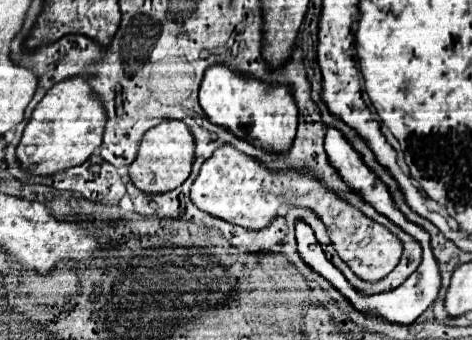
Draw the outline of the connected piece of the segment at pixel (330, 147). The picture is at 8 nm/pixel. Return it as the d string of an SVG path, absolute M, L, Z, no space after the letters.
M327 128L325 136L325 152L327 152L331 165L339 172L340 176L347 182L352 190L355 190L360 196L363 196L371 206L375 206L377 212L385 214L389 220L393 220L397 226L401 226L405 232L409 232L411 236L417 234L415 222L409 222L409 220L403 216L403 212L396 208L393 196L391 196L391 192L387 190L385 182L383 182L383 180L381 180L381 178L379 178L379 176L377 176L377 174L363 162L361 154L349 144L349 140L341 134L341 130L337 130L337 128Z

